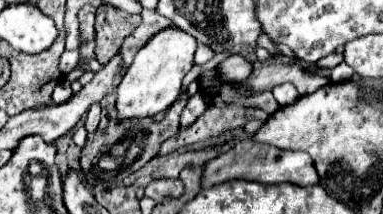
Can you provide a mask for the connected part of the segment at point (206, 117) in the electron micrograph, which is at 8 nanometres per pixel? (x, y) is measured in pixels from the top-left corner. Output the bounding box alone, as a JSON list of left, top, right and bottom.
[157,103,269,157]

